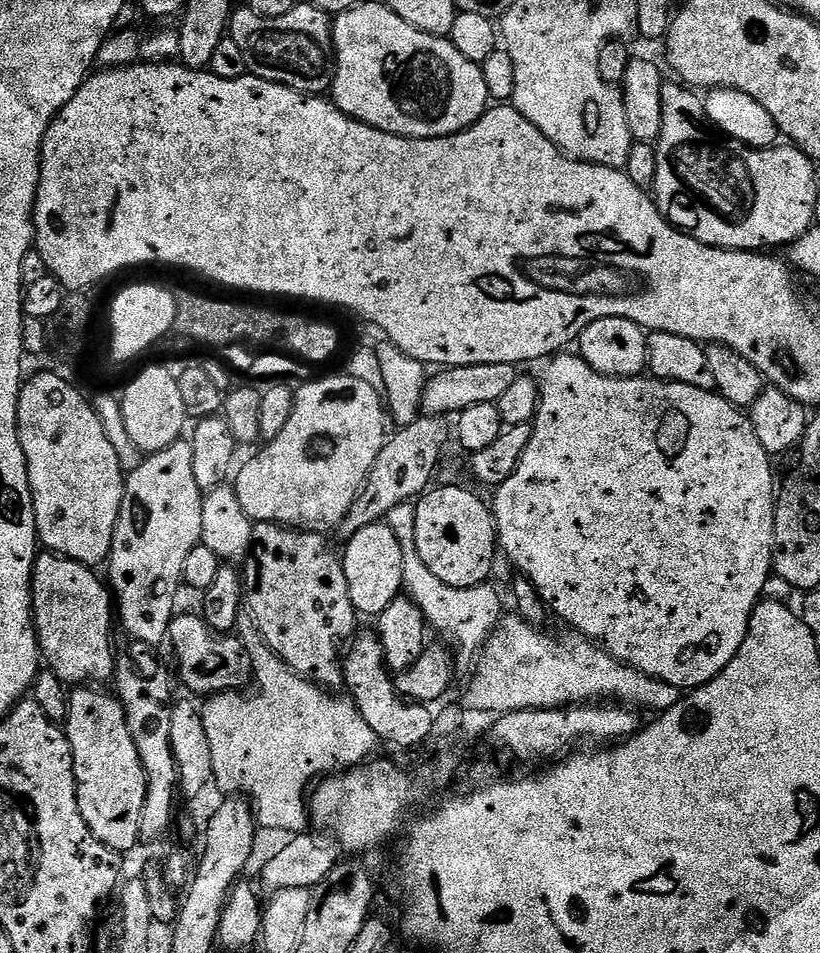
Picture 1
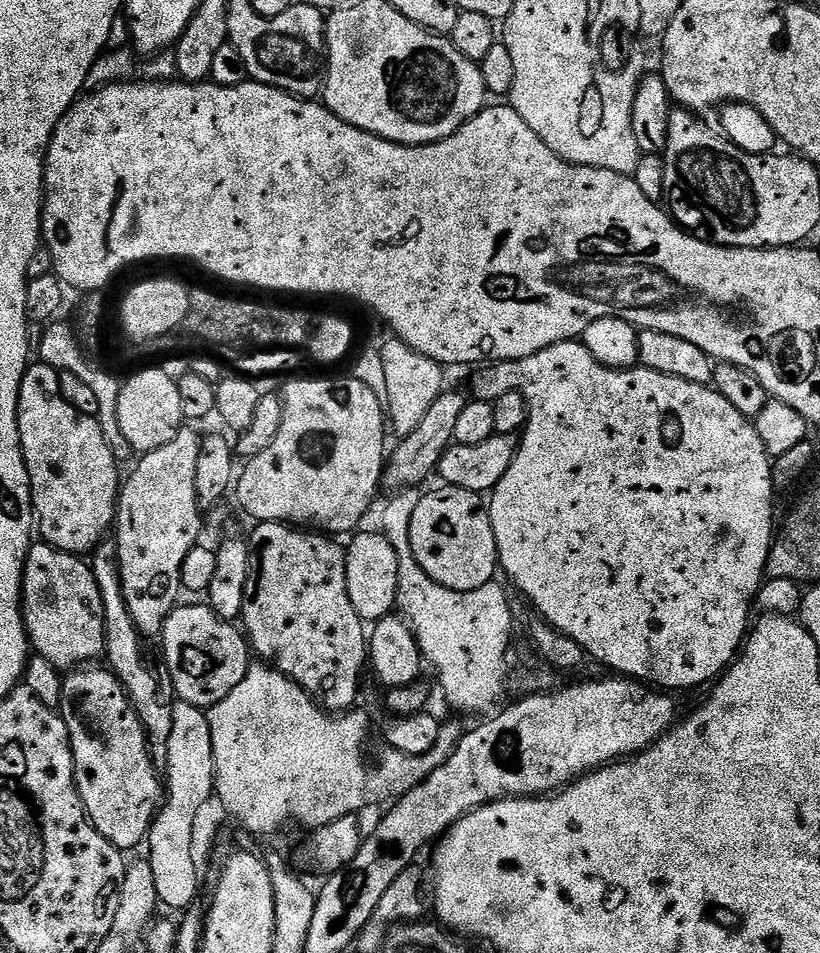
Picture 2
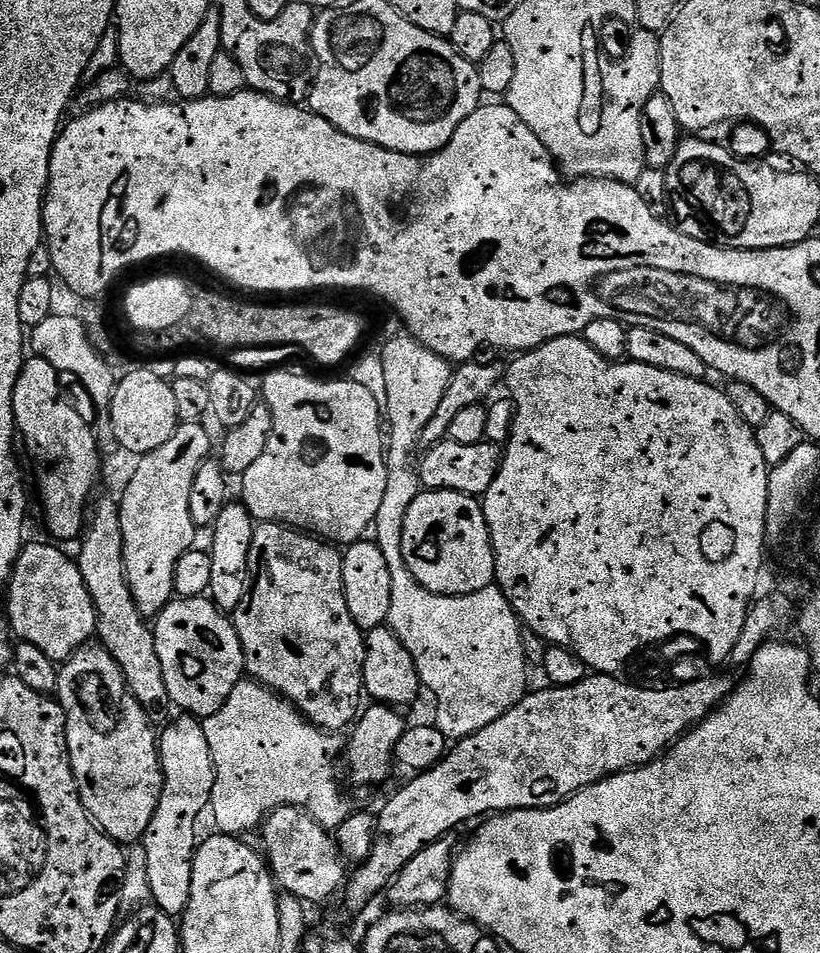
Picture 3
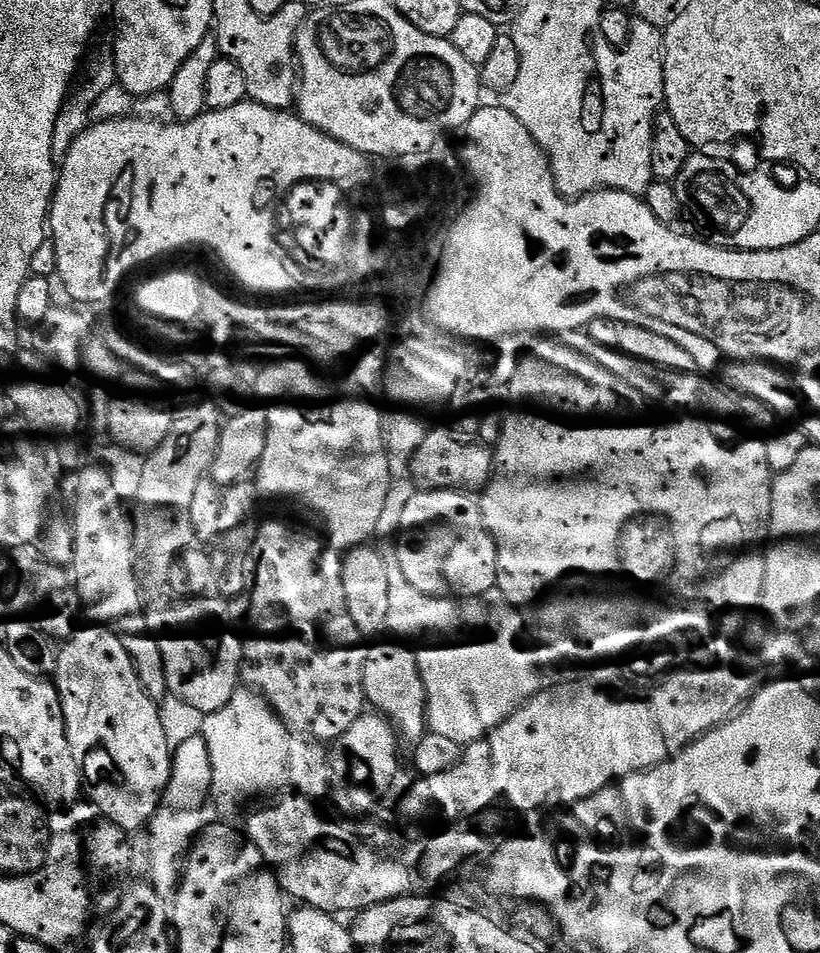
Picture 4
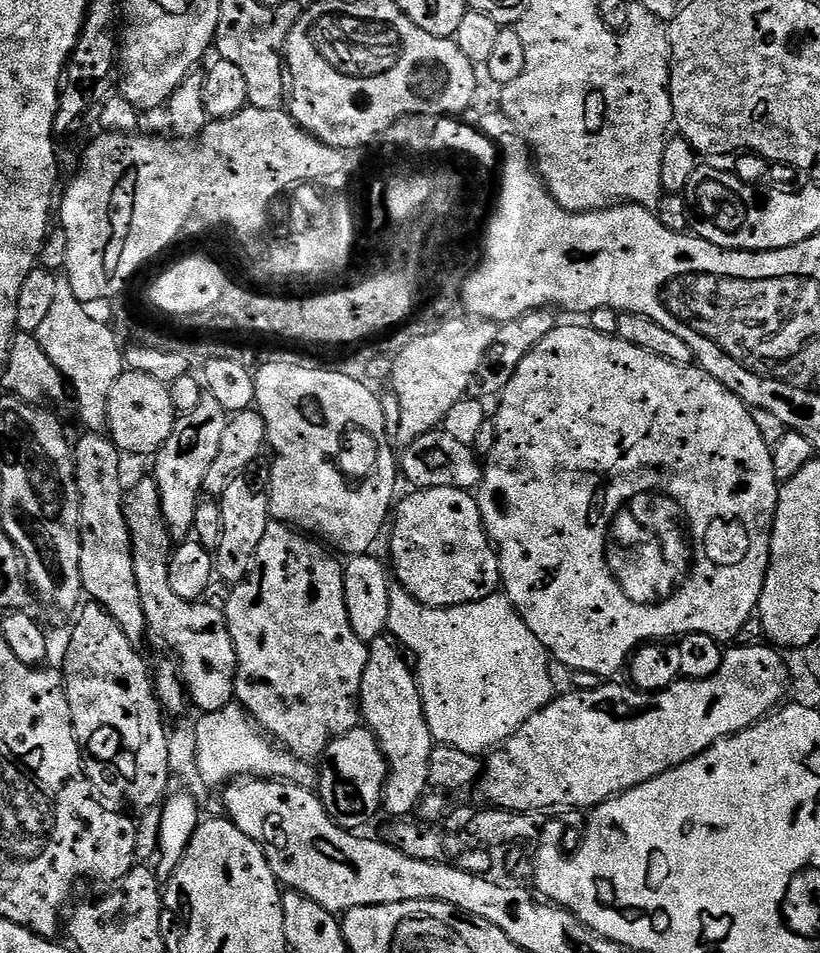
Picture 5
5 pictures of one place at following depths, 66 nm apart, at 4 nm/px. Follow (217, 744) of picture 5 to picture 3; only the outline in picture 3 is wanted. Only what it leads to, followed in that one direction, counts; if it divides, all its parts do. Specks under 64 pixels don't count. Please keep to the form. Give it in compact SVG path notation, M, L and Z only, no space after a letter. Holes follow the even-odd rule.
M251 678L241 679L240 684L234 686L230 698L226 698L224 705L215 709L215 711L203 721L203 726L205 728L206 738L209 742L210 754L213 756L214 770L216 771L216 781L214 782L211 804L217 818L217 829L219 829L223 835L239 837L243 832L257 831L275 808L302 808L305 812L310 813L322 827L329 830L340 828L342 822L346 822L346 818L352 816L354 805L348 801L347 794L340 789L340 776L336 773L336 763L338 763L339 760L341 763L342 760L342 740L339 740L341 737L312 723L291 700L285 699L279 692L273 692L272 689L266 687L266 685Z

